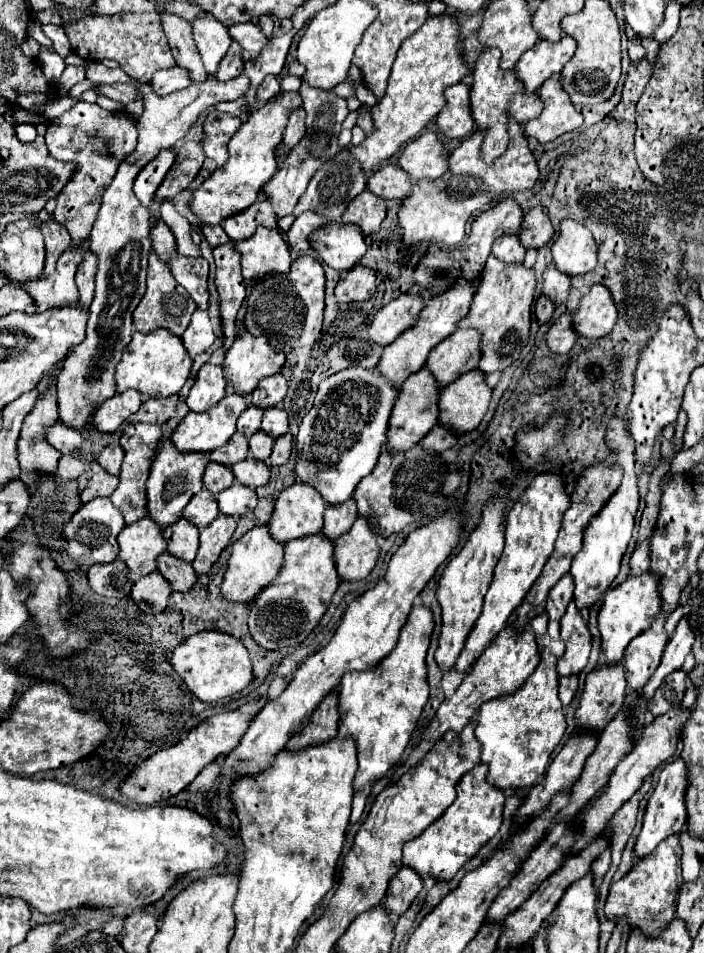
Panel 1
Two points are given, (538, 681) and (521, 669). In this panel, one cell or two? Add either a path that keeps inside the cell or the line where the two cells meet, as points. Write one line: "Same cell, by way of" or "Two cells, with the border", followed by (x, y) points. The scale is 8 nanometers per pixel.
Two cells, with the border (477, 718), (480, 707), (484, 703), (516, 692), (524, 684), (524, 681), (534, 673), (539, 665), (540, 658), (537, 636), (547, 634)

